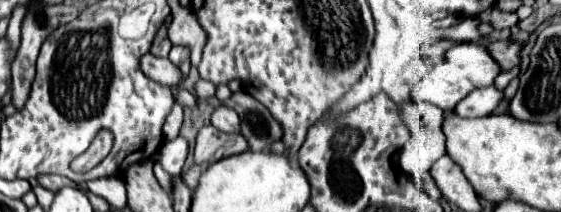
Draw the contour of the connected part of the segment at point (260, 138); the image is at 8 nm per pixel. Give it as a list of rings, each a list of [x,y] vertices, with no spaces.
[[[239,91],[233,93],[231,99],[223,105],[229,105],[237,111],[241,119],[241,135],[245,135],[251,151],[267,151],[271,143],[279,141],[283,137],[281,125],[271,117],[269,109],[255,101],[249,93]]]

